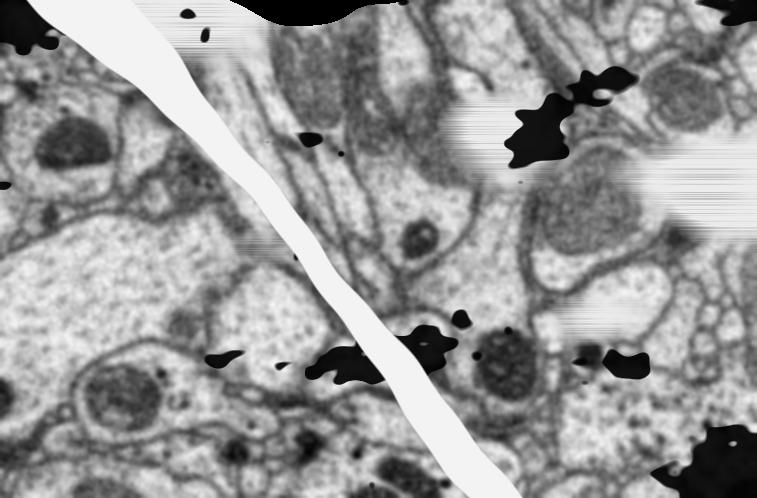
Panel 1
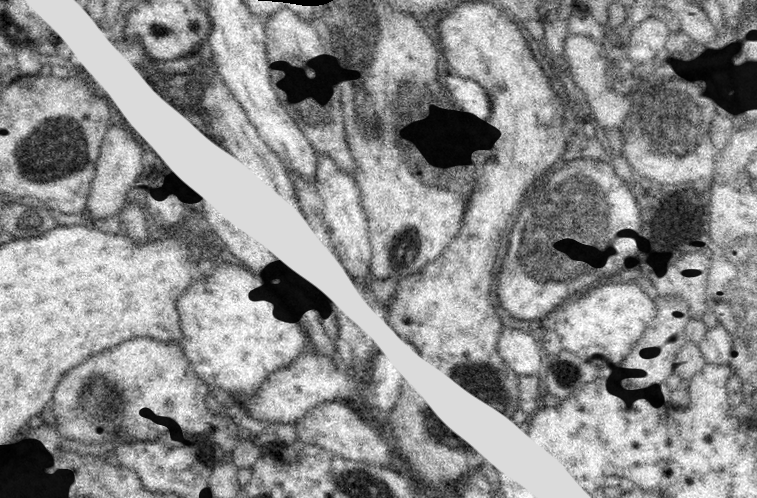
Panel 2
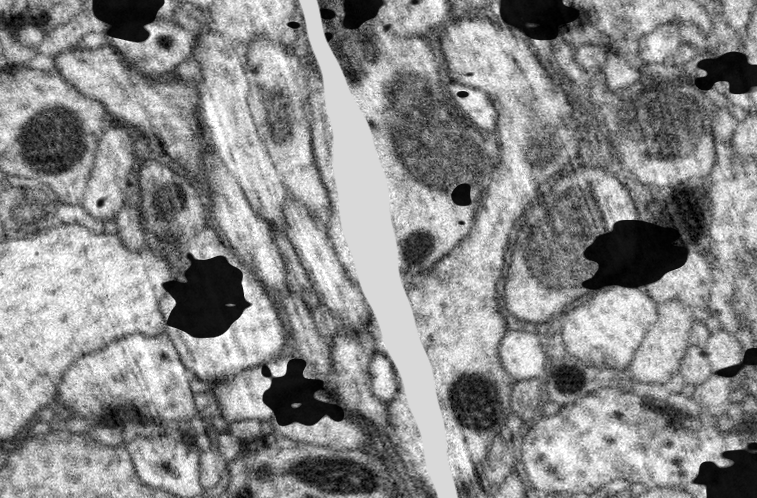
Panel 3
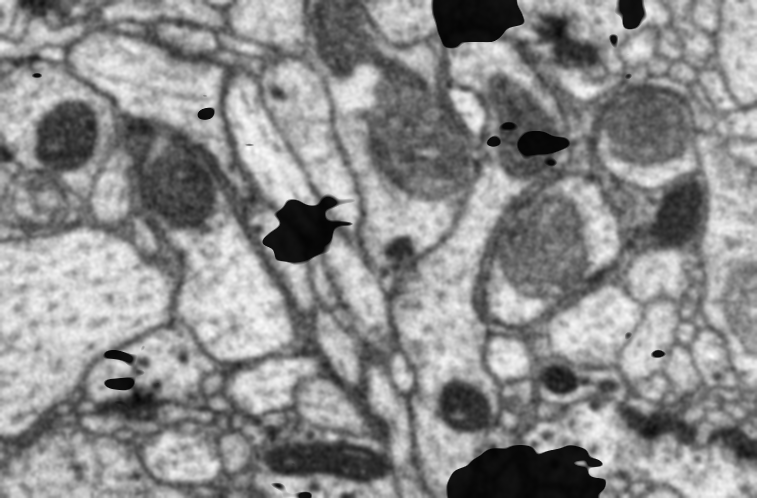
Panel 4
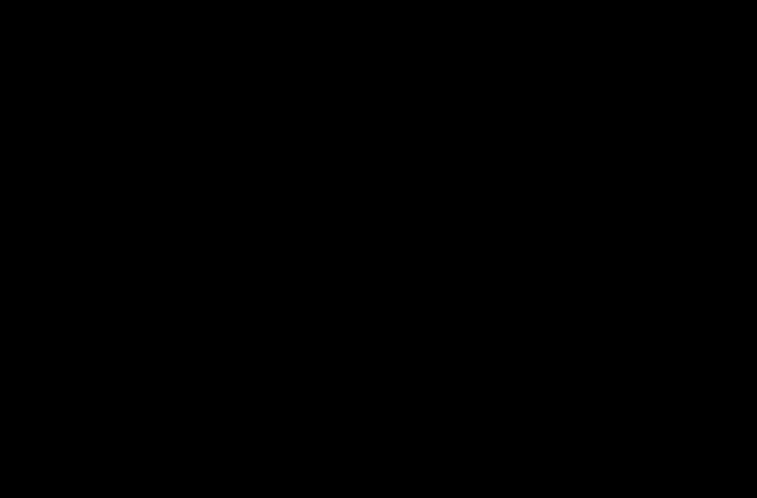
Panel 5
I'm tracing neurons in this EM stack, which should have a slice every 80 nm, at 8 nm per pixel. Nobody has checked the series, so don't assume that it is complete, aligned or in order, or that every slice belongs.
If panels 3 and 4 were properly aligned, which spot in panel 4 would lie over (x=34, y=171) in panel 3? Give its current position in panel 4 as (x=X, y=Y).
(x=44, y=168)

